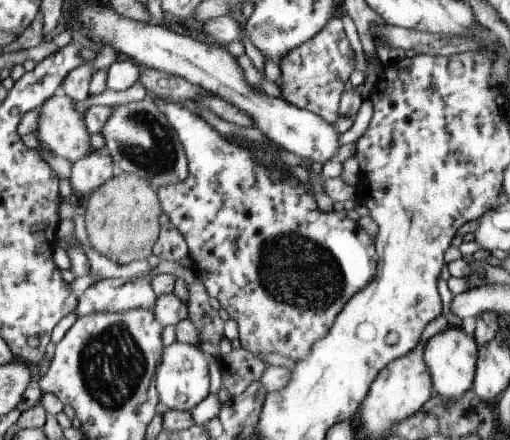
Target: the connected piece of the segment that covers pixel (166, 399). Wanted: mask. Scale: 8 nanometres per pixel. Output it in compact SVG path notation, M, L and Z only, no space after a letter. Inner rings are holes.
M174 341L164 347L160 364L156 367L156 390L159 404L166 409L191 411L210 392L210 374L205 353L196 345Z

